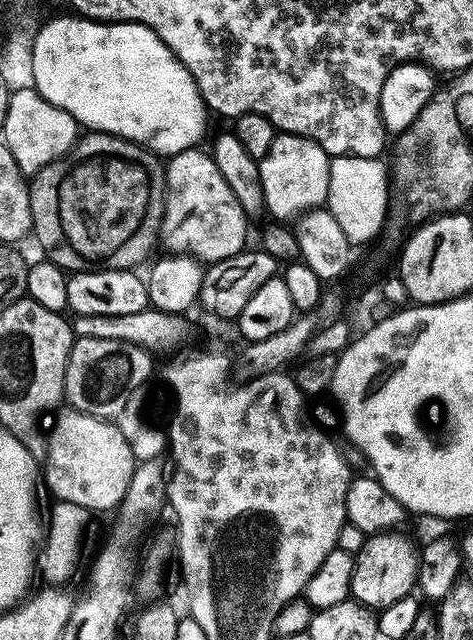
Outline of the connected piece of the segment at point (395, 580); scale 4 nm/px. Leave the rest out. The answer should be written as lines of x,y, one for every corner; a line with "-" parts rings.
388,531
368,536
363,550
355,557
355,570
351,580
351,597
360,605
378,611
397,599
412,596
419,576
420,550
399,531

